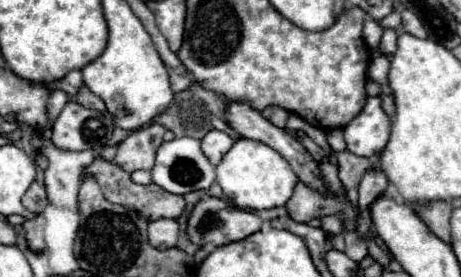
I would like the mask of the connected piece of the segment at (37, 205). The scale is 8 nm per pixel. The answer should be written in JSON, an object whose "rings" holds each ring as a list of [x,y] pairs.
{"rings":[[[34,181],[34,183],[28,187],[28,191],[26,191],[22,203],[24,203],[24,207],[26,207],[28,211],[32,211],[32,213],[40,213],[40,211],[44,211],[44,207],[48,205],[46,189]]]}

